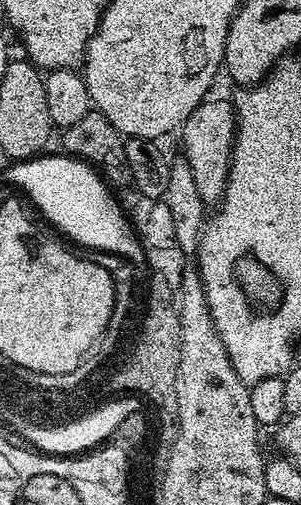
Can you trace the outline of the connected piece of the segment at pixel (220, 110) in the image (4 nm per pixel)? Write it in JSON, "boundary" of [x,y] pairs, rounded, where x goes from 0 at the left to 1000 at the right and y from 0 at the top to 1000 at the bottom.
{"boundary":[[[688,194],[618,236],[598,255],[611,313],[638,337],[638,352],[651,352],[651,376],[664,376],[674,398],[734,398],[738,380],[751,372],[751,354],[764,343],[764,301],[777,293],[784,259],[784,224],[774,204],[754,198]]]}

